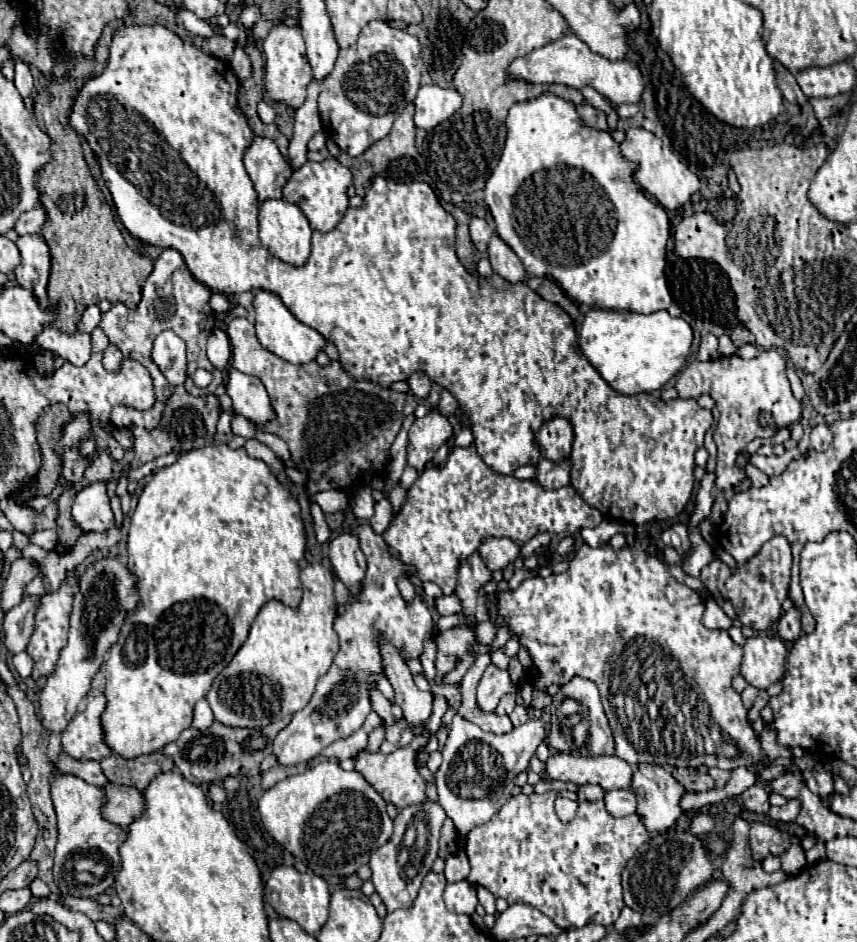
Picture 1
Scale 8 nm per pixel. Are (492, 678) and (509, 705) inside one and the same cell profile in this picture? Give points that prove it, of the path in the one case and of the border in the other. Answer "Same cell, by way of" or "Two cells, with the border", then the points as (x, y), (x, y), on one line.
Two cells, with the border (495, 712), (495, 709), (497, 708), (497, 705), (499, 705), (501, 697), (504, 697), (506, 694), (511, 694), (515, 692)

